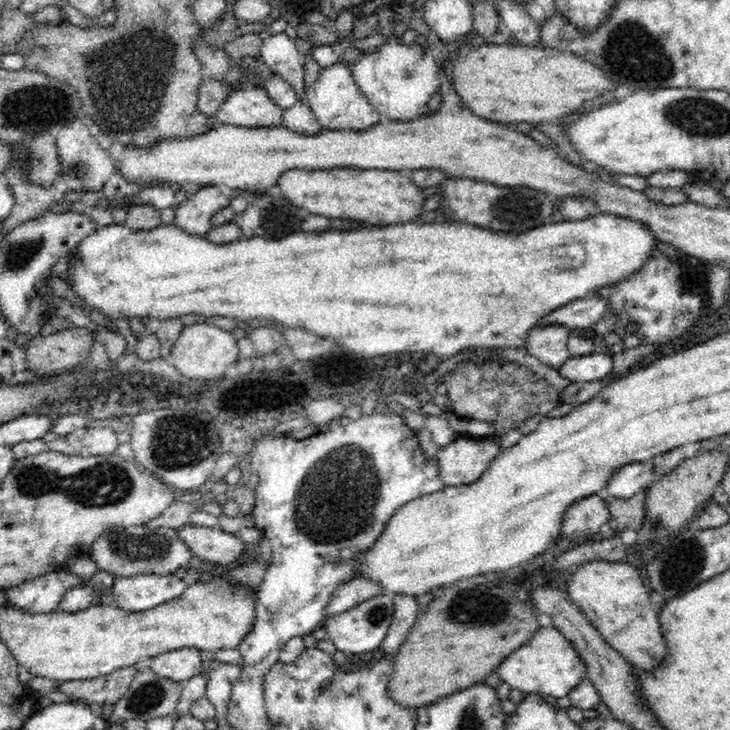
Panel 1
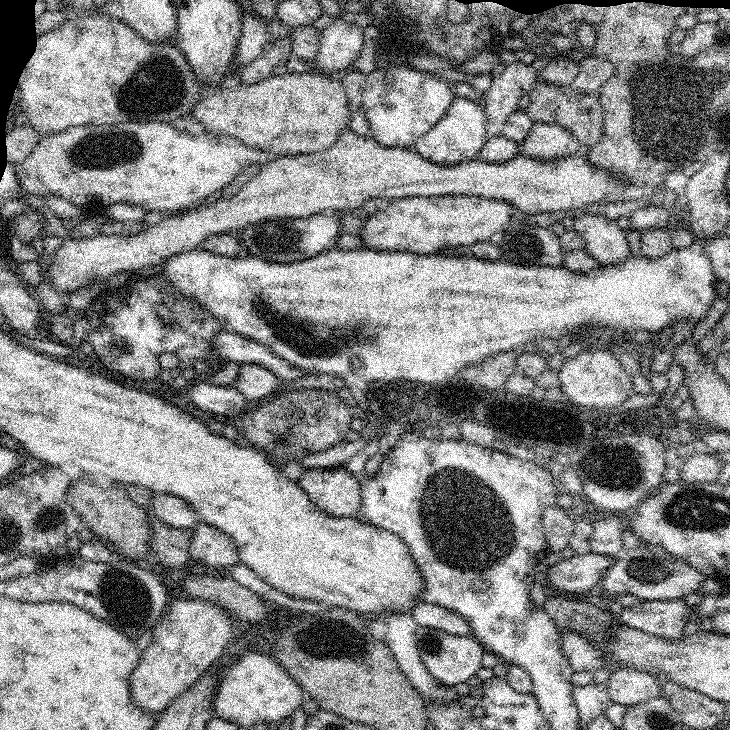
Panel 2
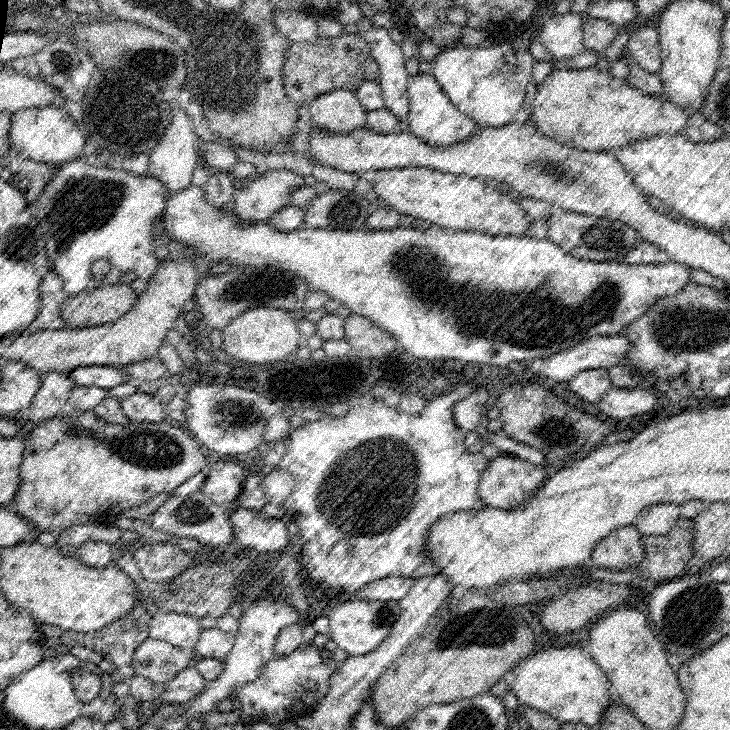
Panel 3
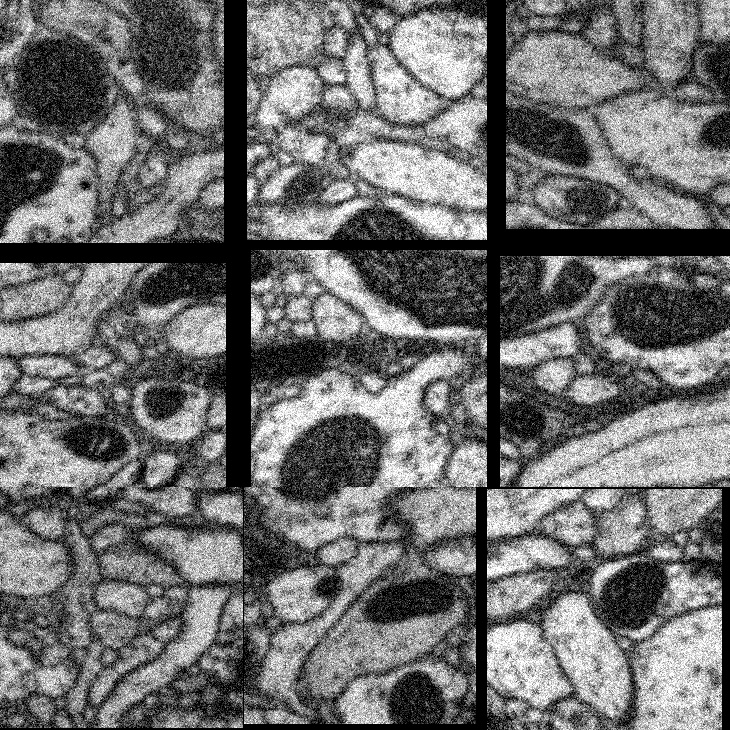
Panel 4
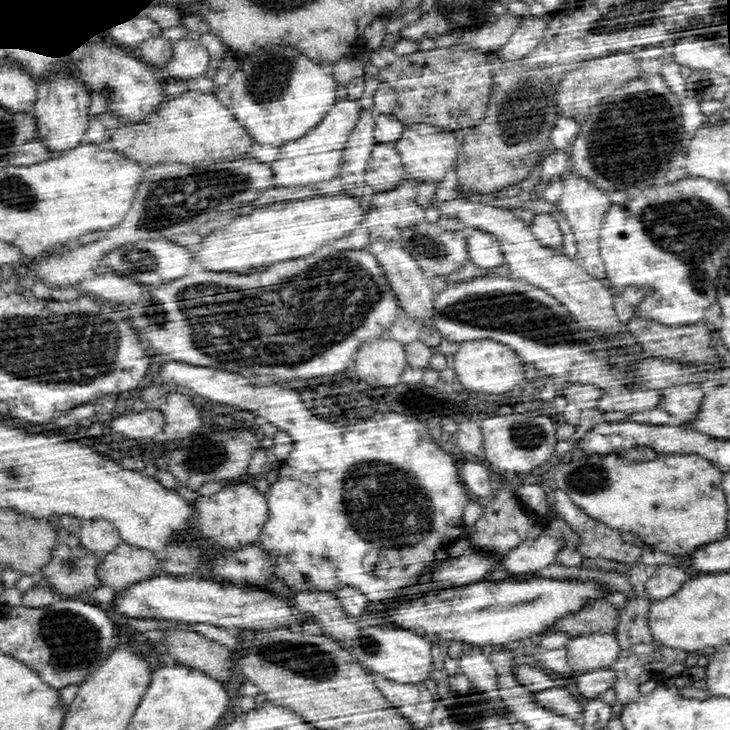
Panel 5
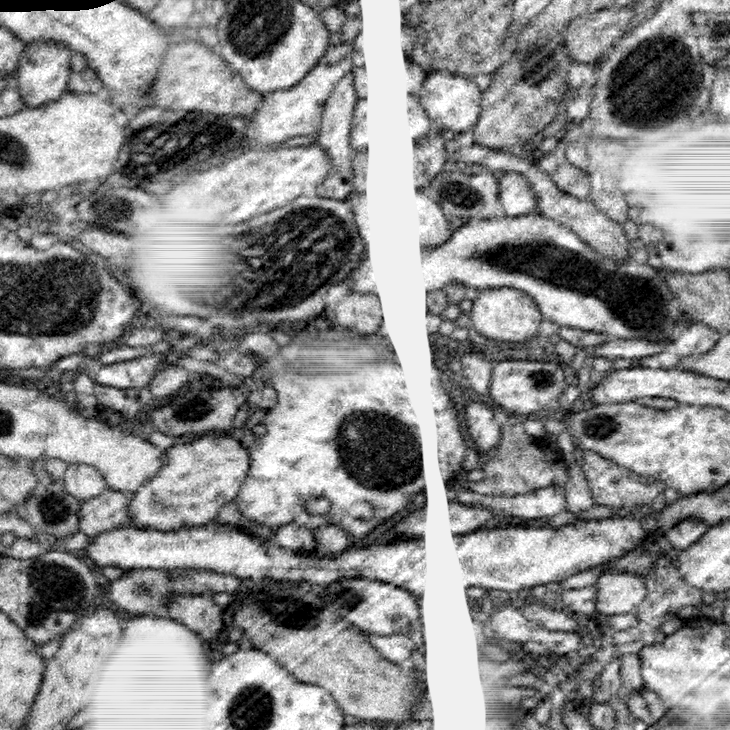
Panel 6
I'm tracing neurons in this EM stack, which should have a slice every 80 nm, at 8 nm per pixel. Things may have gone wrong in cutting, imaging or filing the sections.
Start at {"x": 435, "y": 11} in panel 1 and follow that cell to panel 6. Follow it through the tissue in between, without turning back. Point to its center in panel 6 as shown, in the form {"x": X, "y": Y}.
{"x": 174, "y": 8}

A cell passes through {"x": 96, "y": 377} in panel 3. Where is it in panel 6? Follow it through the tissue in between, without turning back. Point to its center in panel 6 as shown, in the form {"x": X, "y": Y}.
{"x": 632, "y": 349}

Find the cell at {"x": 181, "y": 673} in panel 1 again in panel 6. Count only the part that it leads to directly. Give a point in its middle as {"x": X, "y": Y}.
{"x": 621, "y": 593}

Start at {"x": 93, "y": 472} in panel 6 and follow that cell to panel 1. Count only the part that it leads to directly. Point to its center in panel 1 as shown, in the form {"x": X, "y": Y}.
{"x": 625, "y": 483}

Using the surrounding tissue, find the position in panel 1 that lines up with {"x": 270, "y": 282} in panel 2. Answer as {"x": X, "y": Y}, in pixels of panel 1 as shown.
{"x": 529, "y": 252}

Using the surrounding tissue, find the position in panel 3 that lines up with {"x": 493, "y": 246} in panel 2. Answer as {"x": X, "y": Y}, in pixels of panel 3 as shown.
{"x": 380, "y": 213}

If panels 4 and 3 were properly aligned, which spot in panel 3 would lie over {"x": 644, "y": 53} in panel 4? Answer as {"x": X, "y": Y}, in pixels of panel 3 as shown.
{"x": 667, "y": 93}

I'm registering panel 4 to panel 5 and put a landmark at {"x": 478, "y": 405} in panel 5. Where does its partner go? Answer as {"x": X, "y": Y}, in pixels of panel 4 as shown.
{"x": 216, "y": 374}

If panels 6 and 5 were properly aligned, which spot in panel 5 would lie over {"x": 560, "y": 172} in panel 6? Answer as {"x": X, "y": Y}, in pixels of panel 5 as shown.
{"x": 538, "y": 229}

